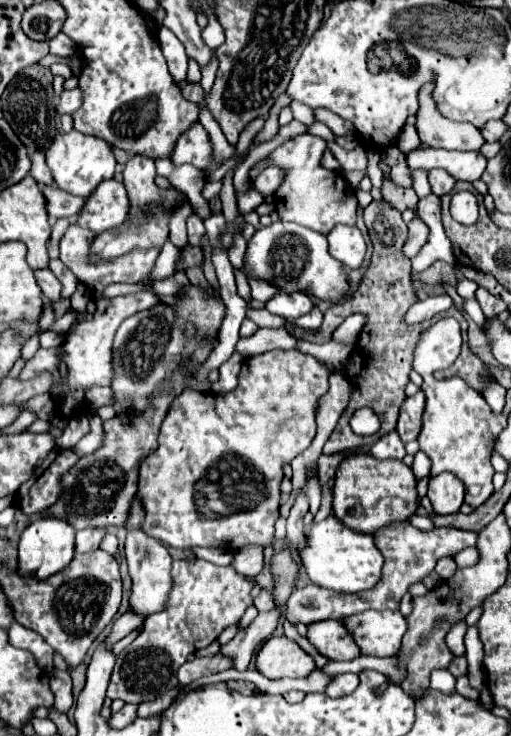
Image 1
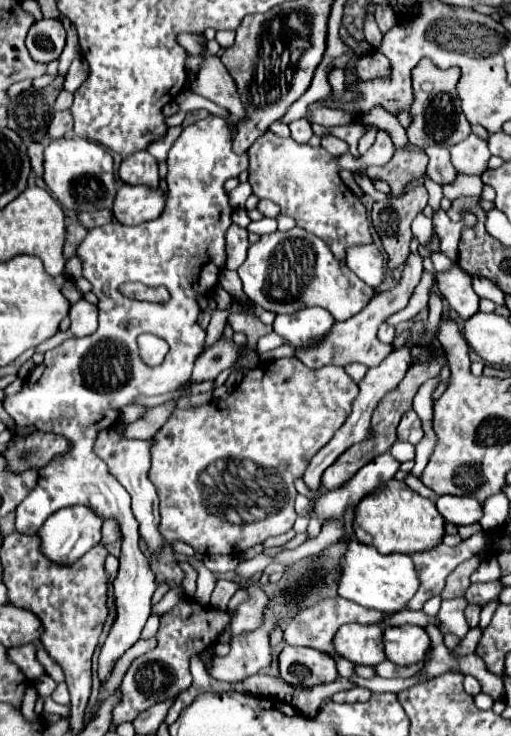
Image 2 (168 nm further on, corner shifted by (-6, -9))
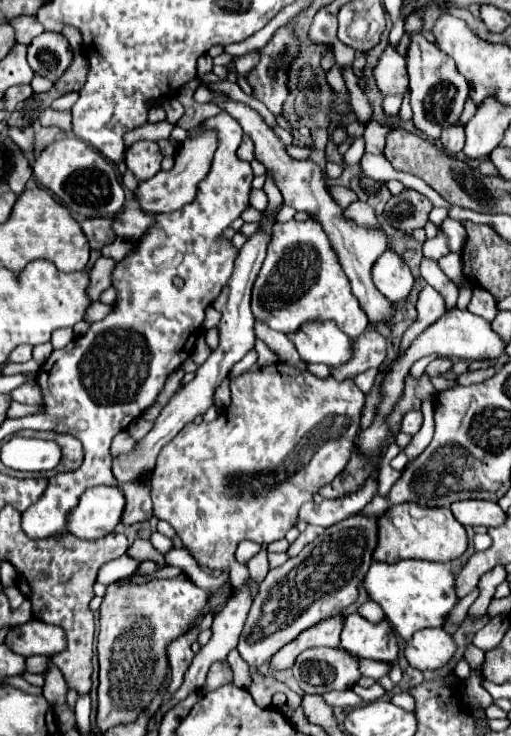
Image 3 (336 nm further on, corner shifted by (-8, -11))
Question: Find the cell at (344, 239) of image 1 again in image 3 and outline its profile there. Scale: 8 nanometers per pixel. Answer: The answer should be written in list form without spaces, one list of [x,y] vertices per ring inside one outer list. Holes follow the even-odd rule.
[[[384,251],[376,259],[372,265],[372,281],[386,299],[392,299],[392,303],[404,301],[414,285],[410,269],[394,251]]]

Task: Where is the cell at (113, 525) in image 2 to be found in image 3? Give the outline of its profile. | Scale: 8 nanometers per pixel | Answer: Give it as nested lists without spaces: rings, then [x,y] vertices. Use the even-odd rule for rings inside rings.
[[[126,483],[126,485],[120,485],[120,489],[126,499],[126,507],[124,507],[122,521],[120,521],[122,525],[142,523],[154,515],[150,487],[140,487],[140,483]]]

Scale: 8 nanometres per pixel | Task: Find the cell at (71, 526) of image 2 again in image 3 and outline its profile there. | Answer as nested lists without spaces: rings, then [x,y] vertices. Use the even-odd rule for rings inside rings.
[[[92,487],[76,509],[70,509],[66,529],[78,539],[102,539],[120,523],[124,495],[118,487]]]

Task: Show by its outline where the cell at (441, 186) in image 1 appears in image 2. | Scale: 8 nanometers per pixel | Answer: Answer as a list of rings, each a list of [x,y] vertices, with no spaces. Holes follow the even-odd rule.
[[[430,147],[426,149],[426,155],[430,157],[428,163],[428,177],[432,181],[436,181],[438,185],[446,185],[452,183],[456,177],[456,169],[450,161],[450,151],[446,147]]]

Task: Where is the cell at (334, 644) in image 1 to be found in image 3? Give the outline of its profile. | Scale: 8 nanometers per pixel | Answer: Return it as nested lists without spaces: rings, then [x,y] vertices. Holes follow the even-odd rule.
[[[358,613],[346,617],[340,645],[352,655],[382,663],[394,663],[400,649],[394,629],[388,621],[370,623]]]

